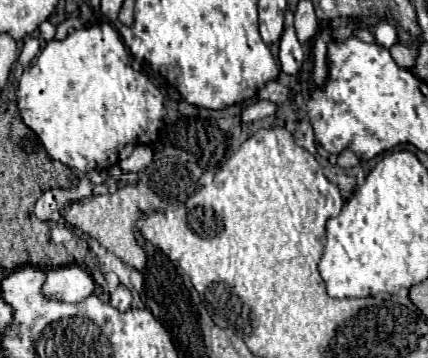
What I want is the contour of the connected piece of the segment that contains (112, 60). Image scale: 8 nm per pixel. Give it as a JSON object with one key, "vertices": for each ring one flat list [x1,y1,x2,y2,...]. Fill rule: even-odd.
{"vertices":[[108,22,72,30,62,42,50,40,24,70,16,96,24,124,36,132,50,158,80,172,110,170,118,164,118,154,126,144,148,144,156,136,164,118,164,98,160,90,128,64,126,46,122,44,120,34]]}

